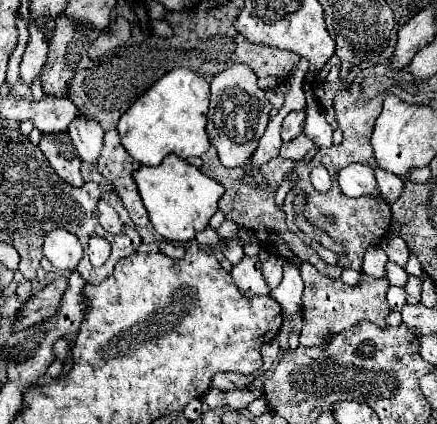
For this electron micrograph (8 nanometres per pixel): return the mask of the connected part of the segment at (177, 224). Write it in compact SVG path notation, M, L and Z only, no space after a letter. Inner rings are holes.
M177 154L167 156L157 166L139 166L139 170L133 172L133 182L139 188L139 196L149 212L153 228L163 238L179 244L193 240L197 232L207 228L209 218L217 210L217 200L223 194L223 186L219 182L211 180Z

